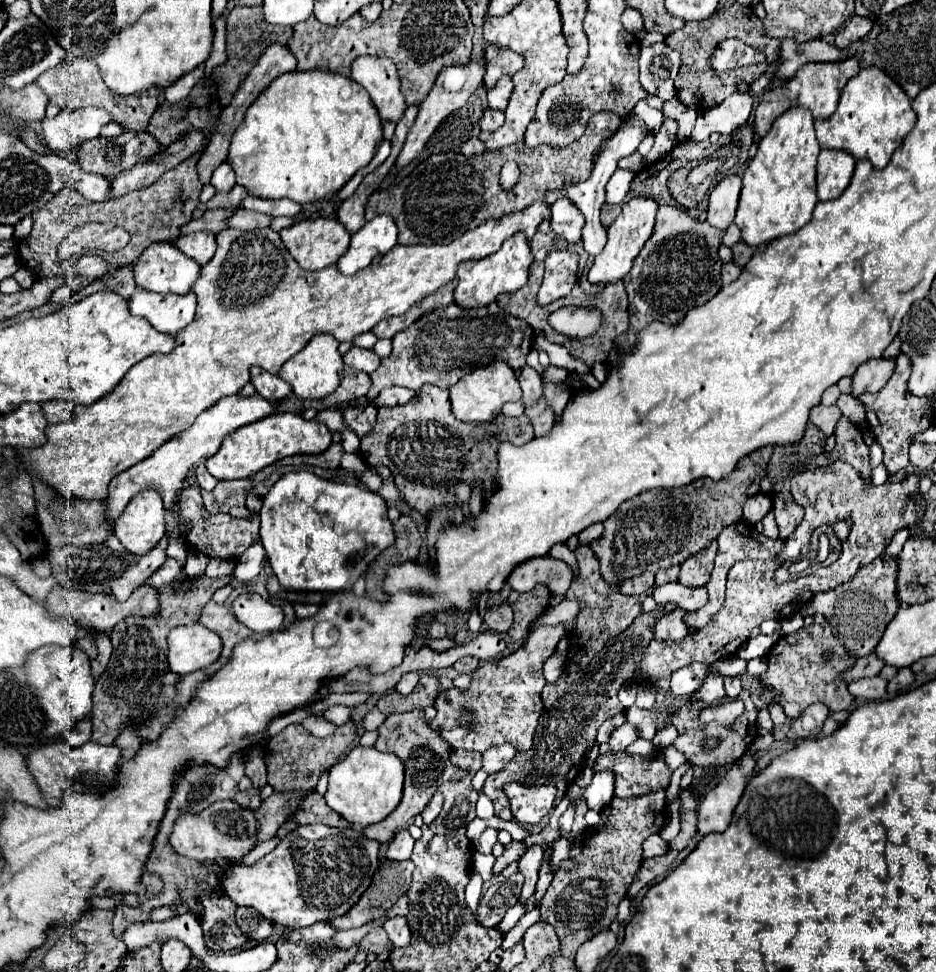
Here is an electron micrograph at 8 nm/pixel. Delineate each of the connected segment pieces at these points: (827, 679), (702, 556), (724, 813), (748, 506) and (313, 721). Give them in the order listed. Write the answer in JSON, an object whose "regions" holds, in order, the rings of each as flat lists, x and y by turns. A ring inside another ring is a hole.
{"regions":[[[828,622,812,624,808,628,800,628,790,636,780,638,768,652,766,660,768,660,768,670,766,674,758,676,758,680,760,684,772,686,782,694,784,700,780,702,780,706,784,708,786,716,792,720,798,718,802,710,814,702,822,702,832,712,836,712,836,710,846,710,854,700,850,698,846,684,840,680,840,672,852,666,856,658,844,650,842,642,832,634],[826,650,830,650,830,658,822,658],[784,686,788,686,788,690,784,690]],[[714,540,710,546,706,546,706,550,700,550,696,556,690,556,686,562,682,562,678,582,684,586,704,586,712,576,716,554,718,542]],[[744,754,730,766,730,770,724,772,724,776,720,776,718,784,704,796,698,808,700,834,724,832,730,826,734,818,734,808,738,806,748,780,754,776,754,768,754,756]],[[758,492,756,496,752,496,752,498,744,504,744,520,750,522,750,524,756,524,756,522,760,522,760,520,766,516,766,512,768,512,770,508,772,508,770,496]],[[308,716,302,720,302,726,314,736,330,736,336,730,336,726,326,722,322,716]]]}

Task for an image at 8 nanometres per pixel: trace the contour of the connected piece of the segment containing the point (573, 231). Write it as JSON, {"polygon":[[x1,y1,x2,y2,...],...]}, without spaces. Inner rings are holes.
{"polygon":[[562,198,562,200,554,202,550,206,550,210,552,210,552,220,550,220,552,230,568,242,578,242,580,232,584,228,584,216,574,206,574,202,570,202,568,198]]}

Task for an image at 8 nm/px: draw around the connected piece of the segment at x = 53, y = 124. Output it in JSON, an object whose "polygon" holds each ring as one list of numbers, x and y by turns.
{"polygon":[[80,108,72,112,62,110,56,118,42,120,42,142,46,152,62,152,100,136,100,130,108,122,112,122,110,114,100,108]]}

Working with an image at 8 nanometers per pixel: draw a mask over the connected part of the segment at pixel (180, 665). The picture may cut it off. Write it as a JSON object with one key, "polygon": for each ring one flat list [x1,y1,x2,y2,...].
{"polygon":[[192,624,174,628,168,636,168,648,170,672,184,676,216,662,222,652,222,641,206,626]]}

